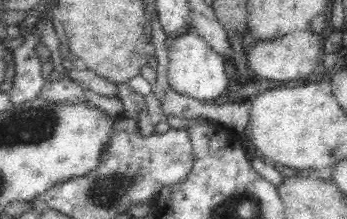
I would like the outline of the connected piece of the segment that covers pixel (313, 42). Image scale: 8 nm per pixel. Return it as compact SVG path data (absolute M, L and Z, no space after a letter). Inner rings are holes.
M309 28L306 30L292 30L290 34L284 34L280 38L268 38L264 42L256 42L249 47L244 47L246 66L258 76L268 80L296 80L296 78L307 78L314 72L316 64L321 61L324 46L322 36L314 33Z

